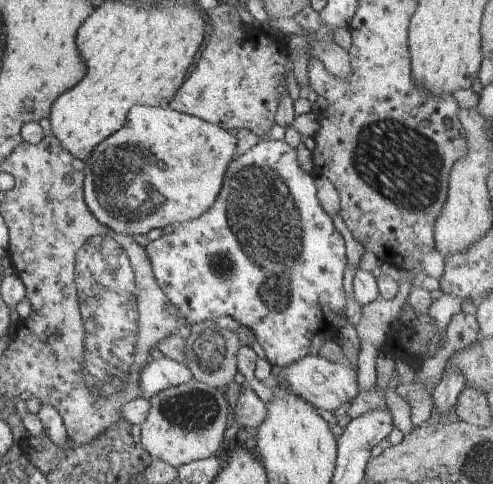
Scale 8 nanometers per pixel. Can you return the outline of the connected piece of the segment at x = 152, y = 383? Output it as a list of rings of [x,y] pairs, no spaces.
[[[165,356],[152,358],[139,372],[139,390],[141,397],[150,399],[167,388],[187,384],[191,379],[190,368],[184,364]]]

